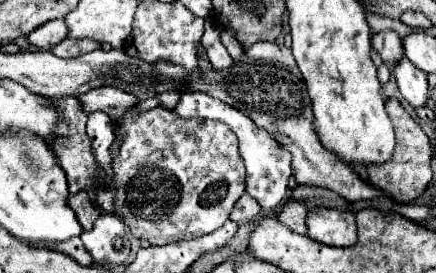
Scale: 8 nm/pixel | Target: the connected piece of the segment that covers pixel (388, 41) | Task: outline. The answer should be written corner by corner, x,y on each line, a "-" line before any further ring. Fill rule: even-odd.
380,31
372,35
372,47
382,55
384,63
388,65
394,65
400,59
400,55
404,55
402,39
394,31

